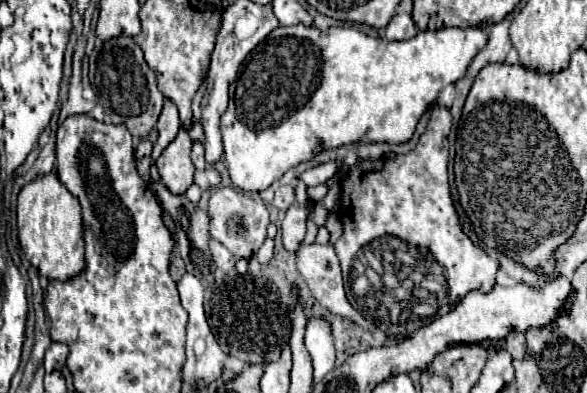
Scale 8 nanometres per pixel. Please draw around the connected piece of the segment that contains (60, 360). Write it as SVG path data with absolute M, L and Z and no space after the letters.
M53 342L49 346L49 350L45 352L45 372L53 372L53 370L61 370L67 362L67 356L69 356L69 348L67 344L61 344L61 342Z

